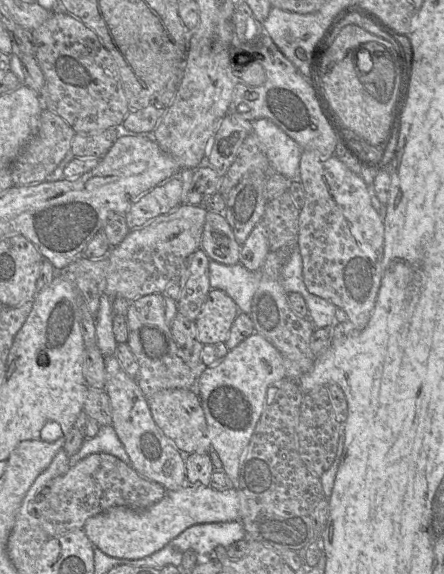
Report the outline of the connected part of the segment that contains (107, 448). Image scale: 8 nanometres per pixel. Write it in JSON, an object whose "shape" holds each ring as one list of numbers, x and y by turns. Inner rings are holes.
{"shape":[[112,425,100,426,96,436,85,438,79,451,69,456,69,467,74,466,83,458,94,453,108,453,116,456,125,464,131,465,129,456]]}

